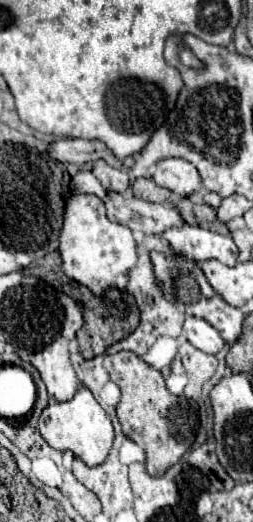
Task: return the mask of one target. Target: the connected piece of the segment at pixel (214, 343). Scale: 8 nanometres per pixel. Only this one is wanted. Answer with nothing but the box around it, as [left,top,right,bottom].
[183,316,225,354]

